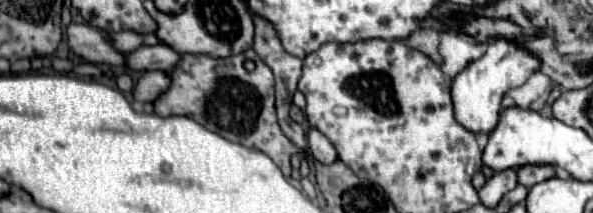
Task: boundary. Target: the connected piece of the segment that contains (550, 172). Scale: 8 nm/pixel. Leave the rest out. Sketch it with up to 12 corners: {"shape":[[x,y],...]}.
{"shape":[[524,165],[518,181],[526,187],[556,177],[550,165]]}

